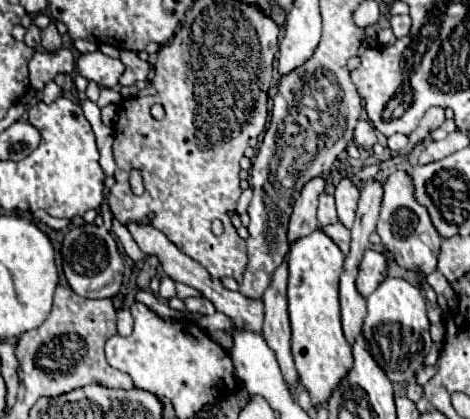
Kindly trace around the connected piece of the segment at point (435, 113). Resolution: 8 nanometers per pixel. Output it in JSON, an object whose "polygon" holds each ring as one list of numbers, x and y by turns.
{"polygon":[[431,107,431,109,423,115,419,127,409,135,411,143,419,143,419,141,421,141,433,127,441,127,443,121,445,121,445,113,443,113,443,109,439,109,439,107]]}

